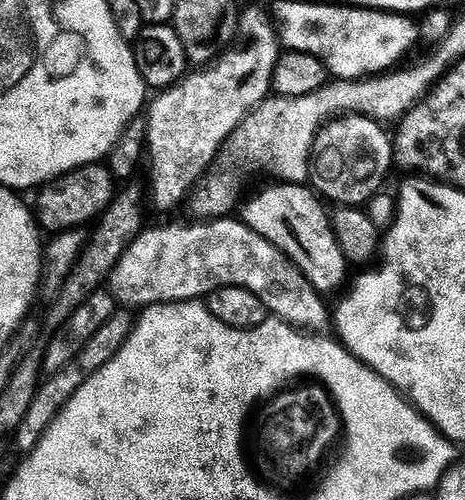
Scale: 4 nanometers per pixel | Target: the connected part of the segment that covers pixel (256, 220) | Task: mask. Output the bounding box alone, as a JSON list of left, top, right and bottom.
[242,183,347,289]

